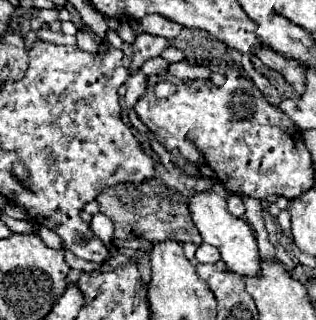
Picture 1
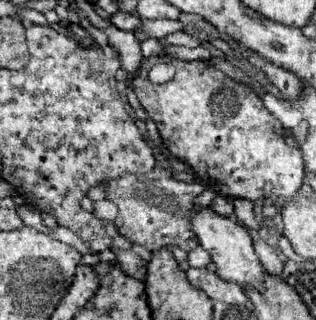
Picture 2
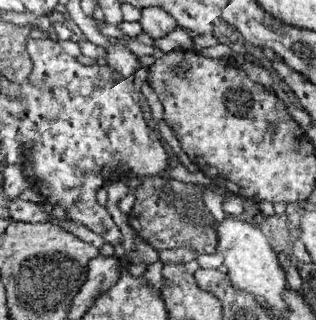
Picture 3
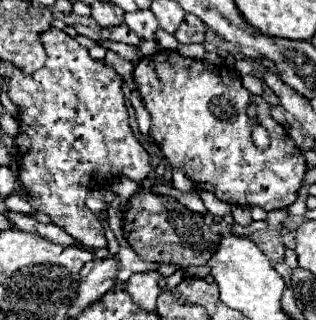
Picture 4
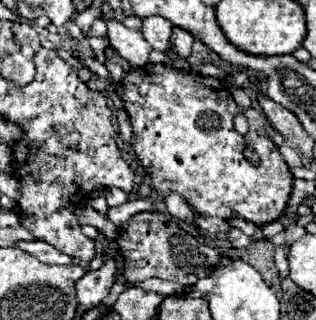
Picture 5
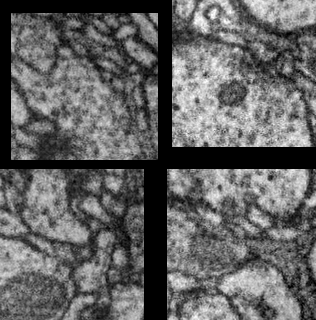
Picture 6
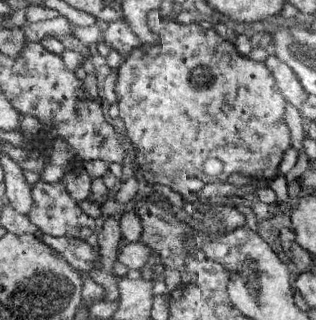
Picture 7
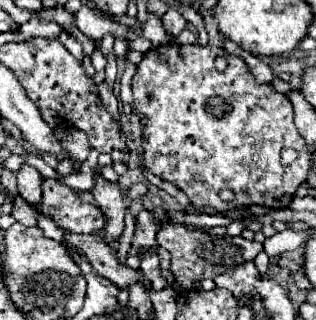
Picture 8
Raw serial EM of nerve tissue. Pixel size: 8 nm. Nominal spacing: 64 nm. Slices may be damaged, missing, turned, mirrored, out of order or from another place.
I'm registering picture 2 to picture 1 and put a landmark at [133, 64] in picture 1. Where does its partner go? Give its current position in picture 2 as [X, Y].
[130, 49]

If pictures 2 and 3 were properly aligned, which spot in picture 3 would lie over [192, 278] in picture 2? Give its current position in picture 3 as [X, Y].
[204, 277]

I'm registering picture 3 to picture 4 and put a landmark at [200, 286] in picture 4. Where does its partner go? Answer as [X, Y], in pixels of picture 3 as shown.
[211, 277]

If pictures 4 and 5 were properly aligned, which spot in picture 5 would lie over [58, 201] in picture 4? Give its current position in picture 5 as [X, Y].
[47, 219]

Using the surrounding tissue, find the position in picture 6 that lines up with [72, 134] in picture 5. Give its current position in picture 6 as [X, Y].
[95, 129]

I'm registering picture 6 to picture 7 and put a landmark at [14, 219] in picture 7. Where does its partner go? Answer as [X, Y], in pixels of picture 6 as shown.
[7, 221]

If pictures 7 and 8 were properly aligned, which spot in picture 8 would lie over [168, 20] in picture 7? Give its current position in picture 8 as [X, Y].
[188, 46]

